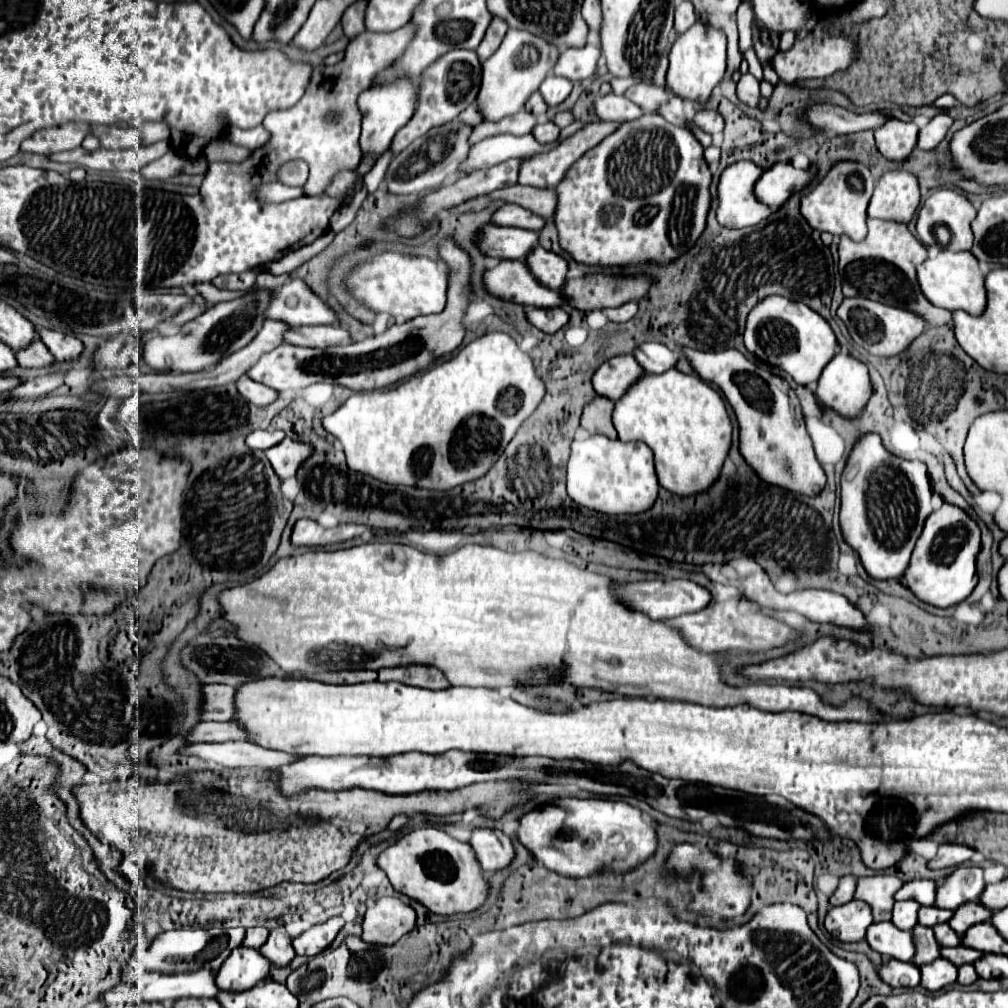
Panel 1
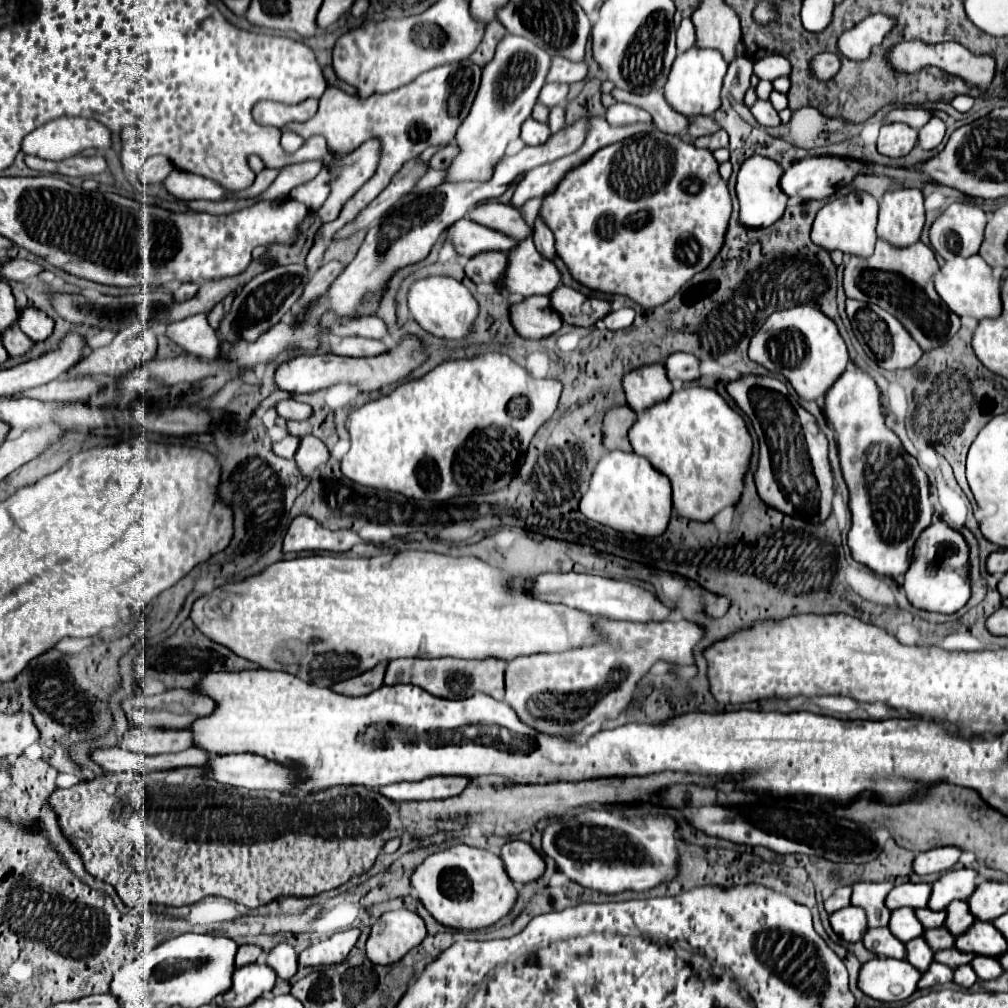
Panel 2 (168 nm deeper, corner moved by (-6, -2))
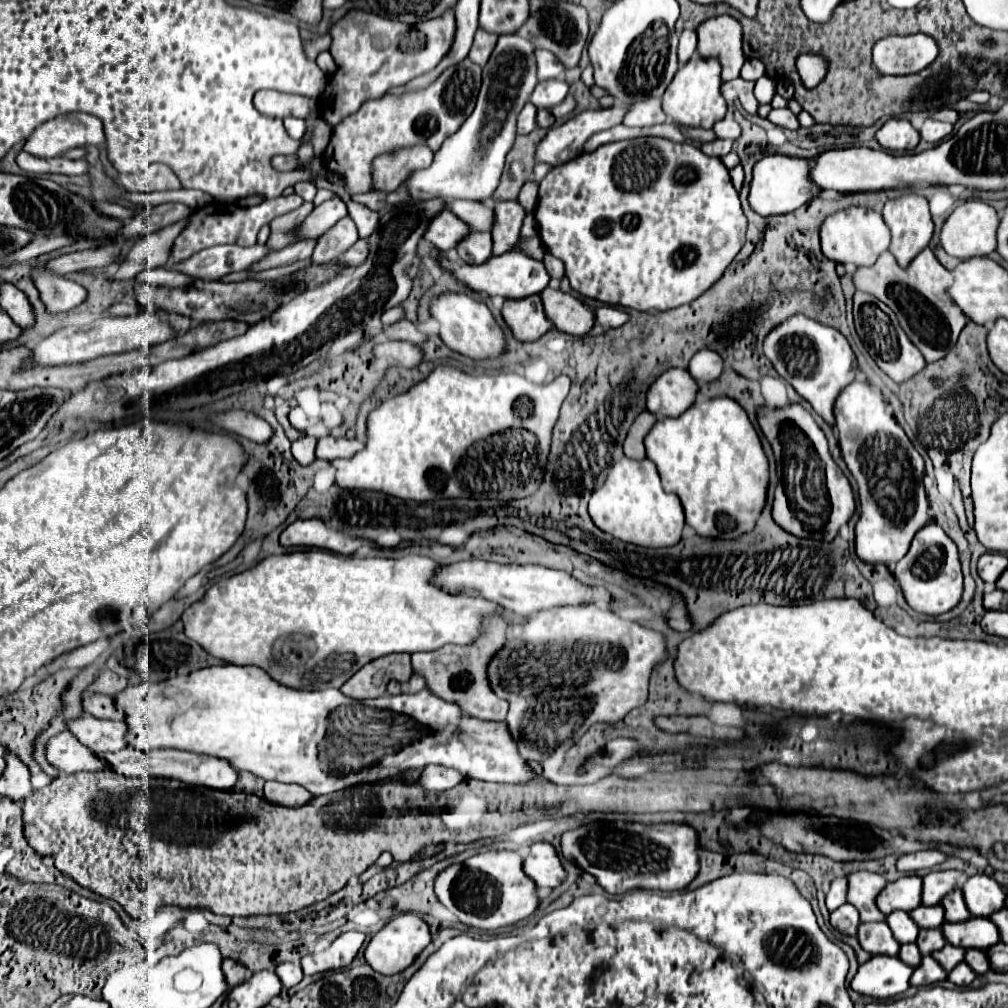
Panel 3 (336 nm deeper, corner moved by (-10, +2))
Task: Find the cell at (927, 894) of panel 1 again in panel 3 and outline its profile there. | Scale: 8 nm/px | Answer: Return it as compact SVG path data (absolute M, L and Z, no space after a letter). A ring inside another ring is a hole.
M901 877L887 883L875 903L883 915L893 911L913 911L921 905L921 877Z

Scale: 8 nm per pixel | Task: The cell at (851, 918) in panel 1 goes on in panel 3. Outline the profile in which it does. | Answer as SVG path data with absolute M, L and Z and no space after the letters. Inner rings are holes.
M845 903L831 913L831 925L845 935L857 935L859 923L859 913L855 911L855 907L851 907L851 903Z

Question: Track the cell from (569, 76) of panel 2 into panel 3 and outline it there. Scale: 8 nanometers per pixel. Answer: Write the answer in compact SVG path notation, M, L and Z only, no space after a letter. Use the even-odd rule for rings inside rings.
M537 49L537 51L535 51L535 59L537 59L537 79L539 79L539 81L563 77L565 67L555 59L555 55L553 55L551 51Z

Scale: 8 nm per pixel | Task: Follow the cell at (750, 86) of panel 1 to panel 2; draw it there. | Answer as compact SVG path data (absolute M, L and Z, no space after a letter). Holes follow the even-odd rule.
M757 99L755 105L751 107L751 113L753 113L753 117L755 117L761 125L765 125L765 127L779 125L779 115L777 115L777 111L775 111L773 105L771 105L769 101L765 101L765 99Z

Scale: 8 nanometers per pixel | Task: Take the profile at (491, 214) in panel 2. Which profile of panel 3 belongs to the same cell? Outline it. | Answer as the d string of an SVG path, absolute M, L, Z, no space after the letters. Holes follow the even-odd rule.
M449 201L449 211L453 211L463 223L467 223L475 231L491 231L493 227L493 209L491 203L475 203L475 201Z

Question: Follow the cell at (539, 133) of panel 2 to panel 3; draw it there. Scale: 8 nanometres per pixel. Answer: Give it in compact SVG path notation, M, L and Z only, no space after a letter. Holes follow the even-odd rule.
M527 103L527 105L523 107L523 111L521 111L519 117L517 117L517 133L519 133L519 135L527 135L527 133L531 133L531 131L537 127L537 123L535 123L535 113L537 113L537 109L535 109L531 103Z

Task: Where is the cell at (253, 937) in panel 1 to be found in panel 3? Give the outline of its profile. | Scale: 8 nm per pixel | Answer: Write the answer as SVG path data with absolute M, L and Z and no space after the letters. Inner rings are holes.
M225 959L223 965L221 965L221 969L223 969L225 981L227 981L229 987L235 987L235 985L243 979L243 975L245 975L245 971L247 971L243 965L239 965L239 963L233 961L233 959Z

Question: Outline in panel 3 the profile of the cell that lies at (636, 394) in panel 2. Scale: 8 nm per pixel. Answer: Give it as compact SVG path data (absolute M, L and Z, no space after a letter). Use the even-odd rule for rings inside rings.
M669 369L649 387L647 409L657 417L679 417L695 403L697 391L697 381L685 369Z

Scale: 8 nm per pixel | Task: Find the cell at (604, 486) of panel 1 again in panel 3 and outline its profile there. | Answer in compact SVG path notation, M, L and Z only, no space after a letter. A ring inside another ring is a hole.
M623 457L619 463L615 463L607 475L607 481L593 491L589 501L589 515L599 529L613 535L615 539L653 549L679 543L685 525L679 497L663 489L657 467L649 459L633 461Z

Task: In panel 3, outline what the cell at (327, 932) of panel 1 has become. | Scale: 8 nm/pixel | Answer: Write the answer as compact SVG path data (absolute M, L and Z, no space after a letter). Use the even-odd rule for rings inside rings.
M347 931L343 935L339 935L329 949L321 951L321 953L313 953L313 955L305 955L301 959L301 967L305 975L315 975L315 973L323 973L323 971L335 971L341 967L347 967L357 951L361 949L365 941L365 935L359 931Z

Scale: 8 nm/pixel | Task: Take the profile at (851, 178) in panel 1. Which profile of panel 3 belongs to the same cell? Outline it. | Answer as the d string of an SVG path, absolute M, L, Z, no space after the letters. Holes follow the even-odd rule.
M851 207L847 211L839 211L829 215L821 227L821 249L823 255L835 263L851 263L855 267L871 267L877 257L887 251L891 241L889 229L883 223L881 213L875 213L867 207Z

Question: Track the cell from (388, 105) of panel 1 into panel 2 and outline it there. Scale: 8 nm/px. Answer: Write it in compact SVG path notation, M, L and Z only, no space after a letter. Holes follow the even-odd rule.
M373 137L367 139L353 153L349 153L343 163L339 163L339 179L335 179L335 183L331 185L333 191L327 199L327 205L317 211L321 221L337 219L345 201L351 199L351 195L355 195L377 171L379 159L381 159L381 139Z

